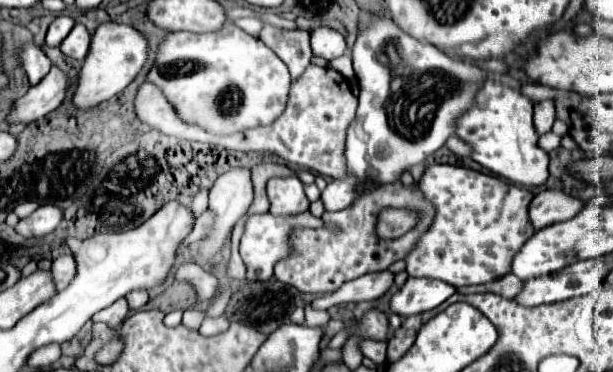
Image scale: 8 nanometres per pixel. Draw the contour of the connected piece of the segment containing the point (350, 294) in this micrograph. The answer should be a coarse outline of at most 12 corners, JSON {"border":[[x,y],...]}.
{"border":[[388,270],[342,284],[312,300],[318,310],[380,298],[394,282]]}

